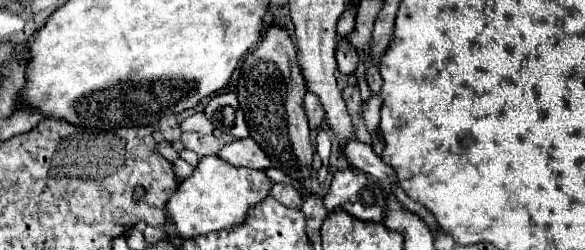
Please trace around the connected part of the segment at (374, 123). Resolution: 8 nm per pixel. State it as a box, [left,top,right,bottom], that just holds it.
[363,93,383,133]

